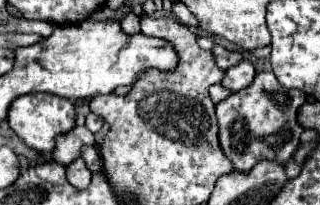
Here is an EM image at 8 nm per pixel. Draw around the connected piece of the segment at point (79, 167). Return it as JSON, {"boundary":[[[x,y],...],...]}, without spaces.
{"boundary":[[[74,159],[68,167],[66,167],[66,177],[68,181],[76,187],[76,189],[86,189],[90,185],[92,179],[92,171],[82,163],[82,159]]]}

